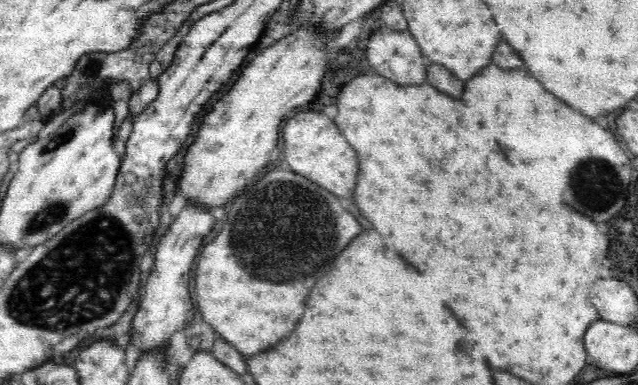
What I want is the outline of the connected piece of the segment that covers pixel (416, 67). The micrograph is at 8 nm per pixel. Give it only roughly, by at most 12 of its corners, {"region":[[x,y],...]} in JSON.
{"region":[[406,30],[372,32],[366,68],[424,82],[428,61]]}

